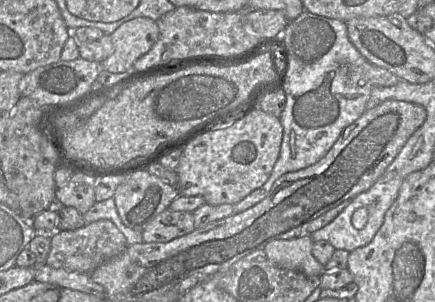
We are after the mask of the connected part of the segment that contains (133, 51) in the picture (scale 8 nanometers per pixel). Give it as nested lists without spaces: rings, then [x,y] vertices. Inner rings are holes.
[[[138,17],[122,23],[110,36],[114,51],[100,63],[102,70],[110,73],[130,72],[134,62],[158,40],[159,27],[150,18]]]

